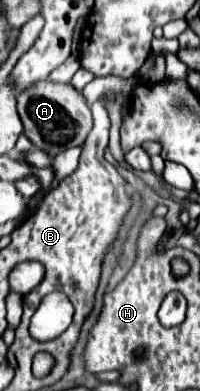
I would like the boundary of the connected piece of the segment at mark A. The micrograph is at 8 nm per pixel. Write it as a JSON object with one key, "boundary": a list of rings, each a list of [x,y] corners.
{"boundary":[[[41,80],[25,88],[17,96],[17,112],[21,116],[25,136],[33,142],[33,146],[45,150],[51,158],[67,148],[81,146],[93,124],[91,110],[81,92],[77,92],[71,84],[55,84],[51,80]]]}

